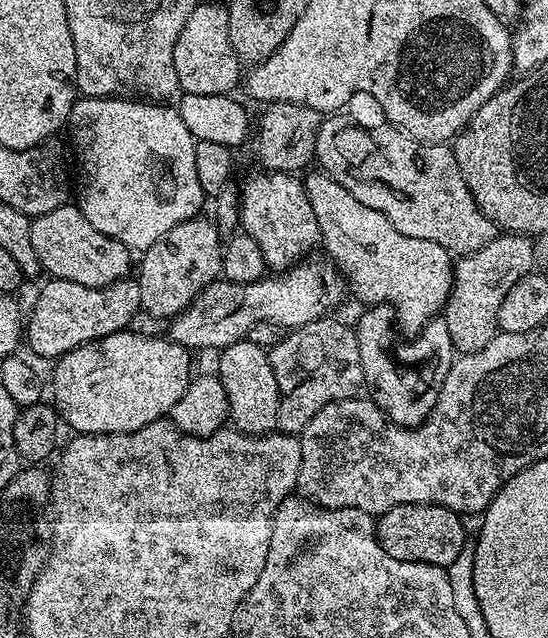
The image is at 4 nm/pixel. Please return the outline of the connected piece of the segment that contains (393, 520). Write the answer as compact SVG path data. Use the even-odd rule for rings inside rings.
M404 504L384 512L377 519L378 539L388 552L388 556L396 556L396 560L405 562L423 562L433 566L448 567L456 556L460 556L460 548L468 540L463 515L443 506L432 504Z

